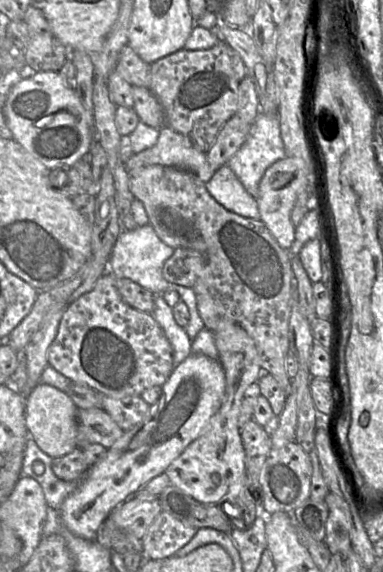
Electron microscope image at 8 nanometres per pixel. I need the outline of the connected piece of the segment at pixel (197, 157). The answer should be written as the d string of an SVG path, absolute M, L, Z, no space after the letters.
M168 126L160 128L160 134L154 146L133 154L125 163L125 168L130 172L150 165L188 170L195 173L204 183L207 183L216 171L210 166L206 153L200 151L188 137Z

